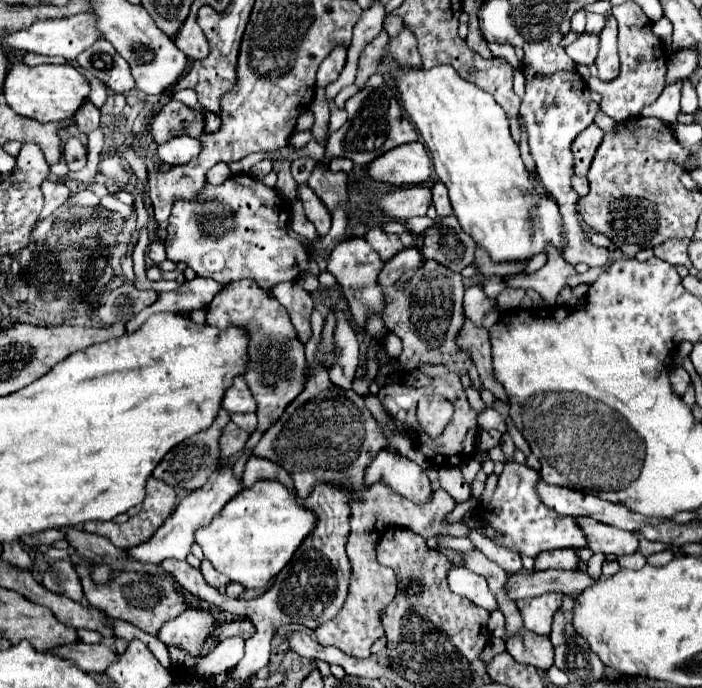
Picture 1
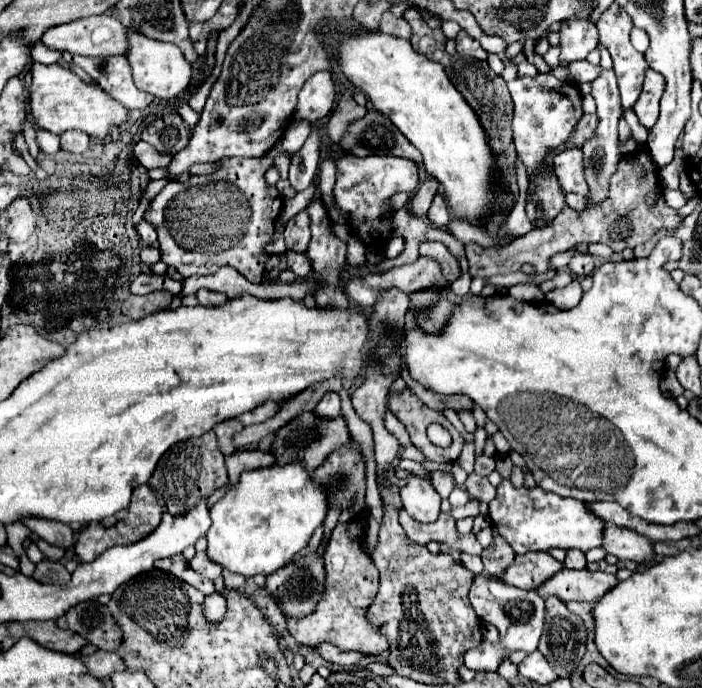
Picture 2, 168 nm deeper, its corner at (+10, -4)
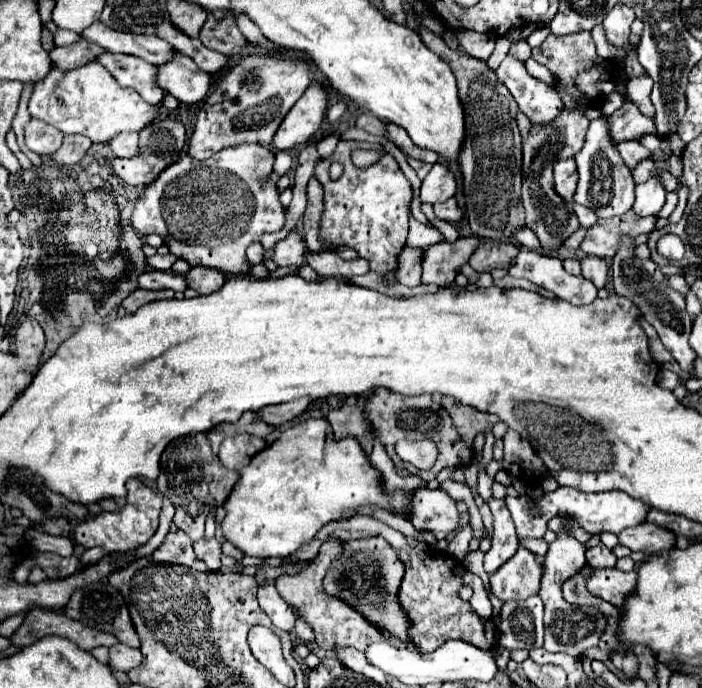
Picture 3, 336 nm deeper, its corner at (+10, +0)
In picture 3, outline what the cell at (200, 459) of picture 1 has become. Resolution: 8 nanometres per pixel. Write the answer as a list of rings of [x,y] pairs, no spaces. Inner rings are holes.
[[[206,434],[184,436],[168,444],[160,458],[160,476],[156,480],[158,490],[172,500],[176,506],[174,524],[178,530],[188,534],[192,542],[198,542],[204,536],[204,520],[212,506],[222,506],[234,482],[238,480],[238,472],[226,470],[218,456],[210,448],[210,440]]]

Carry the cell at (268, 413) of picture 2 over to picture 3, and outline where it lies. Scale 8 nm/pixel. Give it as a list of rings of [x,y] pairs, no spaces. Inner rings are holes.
[[[300,398],[294,402],[284,402],[284,404],[274,404],[274,406],[264,406],[262,410],[258,410],[258,418],[264,420],[270,426],[280,426],[284,422],[290,422],[292,418],[296,418],[298,414],[306,412],[310,408],[310,398]]]

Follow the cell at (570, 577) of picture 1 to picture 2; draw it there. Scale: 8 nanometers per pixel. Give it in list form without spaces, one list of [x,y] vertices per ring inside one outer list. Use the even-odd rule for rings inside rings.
[[[562,568],[550,580],[546,580],[538,594],[544,596],[558,596],[562,602],[578,600],[578,602],[598,602],[606,590],[612,590],[620,580],[614,574],[606,572],[590,572],[590,570],[568,570]]]

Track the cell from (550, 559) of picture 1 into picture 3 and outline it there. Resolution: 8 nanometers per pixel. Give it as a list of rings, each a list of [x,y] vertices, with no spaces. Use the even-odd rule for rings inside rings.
[[[520,546],[518,552],[490,576],[492,592],[502,600],[522,600],[538,594],[542,580],[542,562],[528,548]]]

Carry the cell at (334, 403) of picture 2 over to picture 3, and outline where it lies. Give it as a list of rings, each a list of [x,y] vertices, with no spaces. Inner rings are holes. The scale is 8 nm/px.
[[[326,417],[308,418],[306,422],[282,432],[240,472],[238,482],[234,484],[222,506],[226,516],[220,522],[220,528],[224,538],[234,544],[244,556],[290,556],[302,544],[310,542],[324,524],[328,524],[330,520],[338,520],[344,512],[354,512],[362,504],[378,504],[388,512],[402,510],[400,516],[410,514],[410,494],[402,494],[400,490],[396,490],[392,496],[386,496],[380,486],[378,472],[370,466],[368,458],[354,438],[334,442],[332,428]]]

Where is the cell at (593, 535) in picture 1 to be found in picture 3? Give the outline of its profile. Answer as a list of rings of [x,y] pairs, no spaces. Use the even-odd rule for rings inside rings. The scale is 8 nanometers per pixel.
[[[642,522],[638,526],[622,530],[622,534],[618,534],[618,542],[632,552],[644,552],[646,556],[650,556],[660,550],[670,550],[676,542],[676,536],[662,530],[660,526]]]

